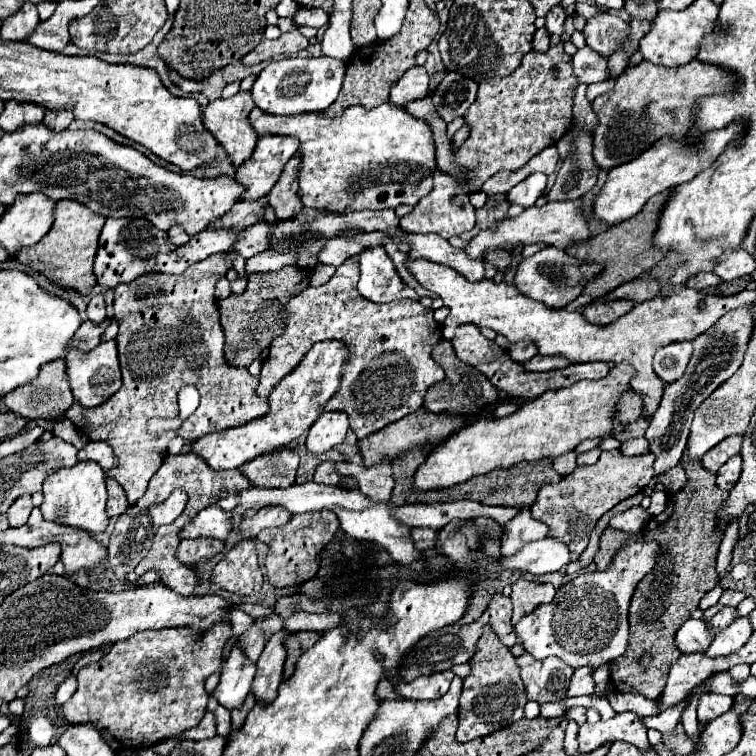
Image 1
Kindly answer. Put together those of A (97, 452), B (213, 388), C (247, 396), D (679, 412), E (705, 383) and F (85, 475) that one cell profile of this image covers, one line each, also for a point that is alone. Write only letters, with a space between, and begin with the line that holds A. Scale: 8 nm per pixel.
A
B C
D E
F

